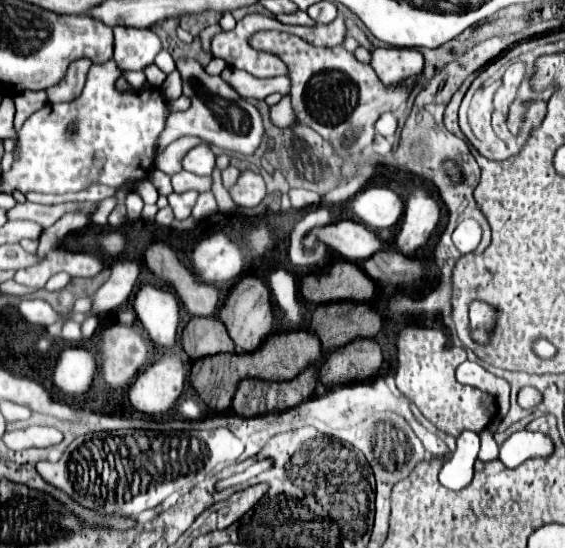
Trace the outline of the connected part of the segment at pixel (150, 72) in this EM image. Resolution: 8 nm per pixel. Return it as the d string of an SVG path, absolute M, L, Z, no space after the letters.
M155 63L147 66L145 69L145 77L147 77L147 81L156 87L161 87L163 81L165 81L167 75L161 71Z

